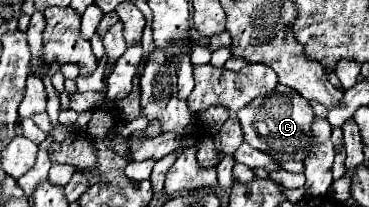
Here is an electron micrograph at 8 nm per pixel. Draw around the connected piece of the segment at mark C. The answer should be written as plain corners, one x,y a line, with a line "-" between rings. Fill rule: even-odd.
279,85
271,93
253,99
253,103
245,105
245,109
239,109
239,121
245,135
245,141
269,155
273,155
279,161
293,159
303,161
309,155
309,147
313,147
313,133
311,125
315,121
315,113
309,101
301,97
291,87

